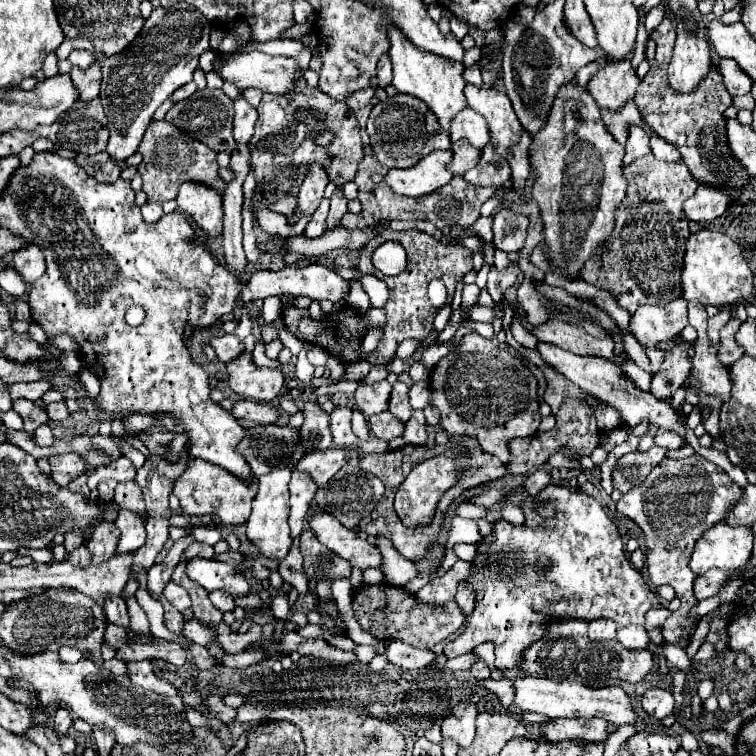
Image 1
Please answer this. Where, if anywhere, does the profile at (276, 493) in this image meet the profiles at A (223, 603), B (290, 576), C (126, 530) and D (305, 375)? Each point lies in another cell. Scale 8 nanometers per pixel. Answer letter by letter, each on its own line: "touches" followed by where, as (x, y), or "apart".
A: apart
B: touches (287, 552)
C: apart
D: apart

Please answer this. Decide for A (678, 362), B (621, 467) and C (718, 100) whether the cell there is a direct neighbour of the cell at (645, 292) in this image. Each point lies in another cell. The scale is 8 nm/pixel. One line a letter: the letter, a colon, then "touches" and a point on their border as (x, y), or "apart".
A: apart
B: apart
C: touches (690, 171)

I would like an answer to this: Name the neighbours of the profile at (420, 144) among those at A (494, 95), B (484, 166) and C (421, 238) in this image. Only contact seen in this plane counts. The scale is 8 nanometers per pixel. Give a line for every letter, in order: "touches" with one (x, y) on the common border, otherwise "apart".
A: apart
B: apart
C: apart

